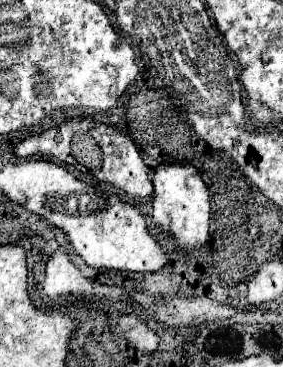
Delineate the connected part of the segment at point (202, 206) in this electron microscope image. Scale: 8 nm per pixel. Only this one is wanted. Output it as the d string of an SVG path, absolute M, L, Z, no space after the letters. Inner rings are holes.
M160 163L154 171L154 223L164 231L170 231L184 249L194 249L204 245L209 237L210 196L206 183L192 165L180 163Z

